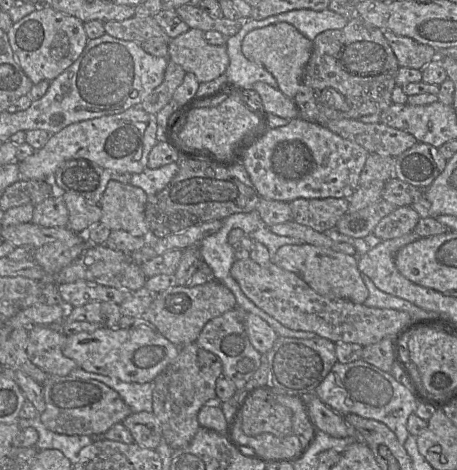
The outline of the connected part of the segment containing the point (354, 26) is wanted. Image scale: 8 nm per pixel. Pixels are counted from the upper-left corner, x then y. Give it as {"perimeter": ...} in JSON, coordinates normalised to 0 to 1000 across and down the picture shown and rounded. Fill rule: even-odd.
{"perimeter":[[[790,36],[761,43],[748,62],[713,64],[691,77],[654,191],[641,209],[652,247],[670,257],[711,266],[724,255],[786,253],[834,243],[858,221],[873,147],[869,123],[840,79],[840,68]],[[731,187],[759,211],[766,234],[742,236],[702,217],[702,194]]]}

